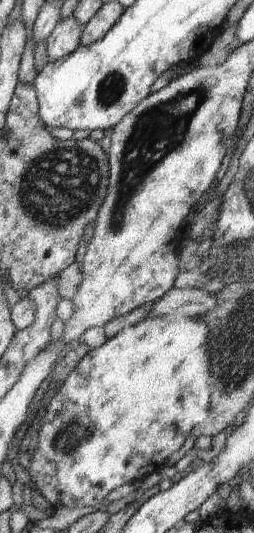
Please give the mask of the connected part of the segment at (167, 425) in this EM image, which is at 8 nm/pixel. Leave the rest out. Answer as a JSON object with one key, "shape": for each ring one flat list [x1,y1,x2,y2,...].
{"shape":[[158,315,147,317,142,321,120,330,112,339,108,339,102,346,90,350,74,367,74,371,64,379,62,387,58,389,48,405,46,414,42,417,38,433,38,446,32,453,29,475,32,486,50,503,53,511,68,510,73,507,101,504,110,491,116,487,133,481,143,480,151,473,156,473,168,463,168,457,184,445,190,431,199,423,207,419,210,413,210,396,212,395,214,379,210,373,210,347,208,347,208,325,201,316,184,317,184,315]]}

